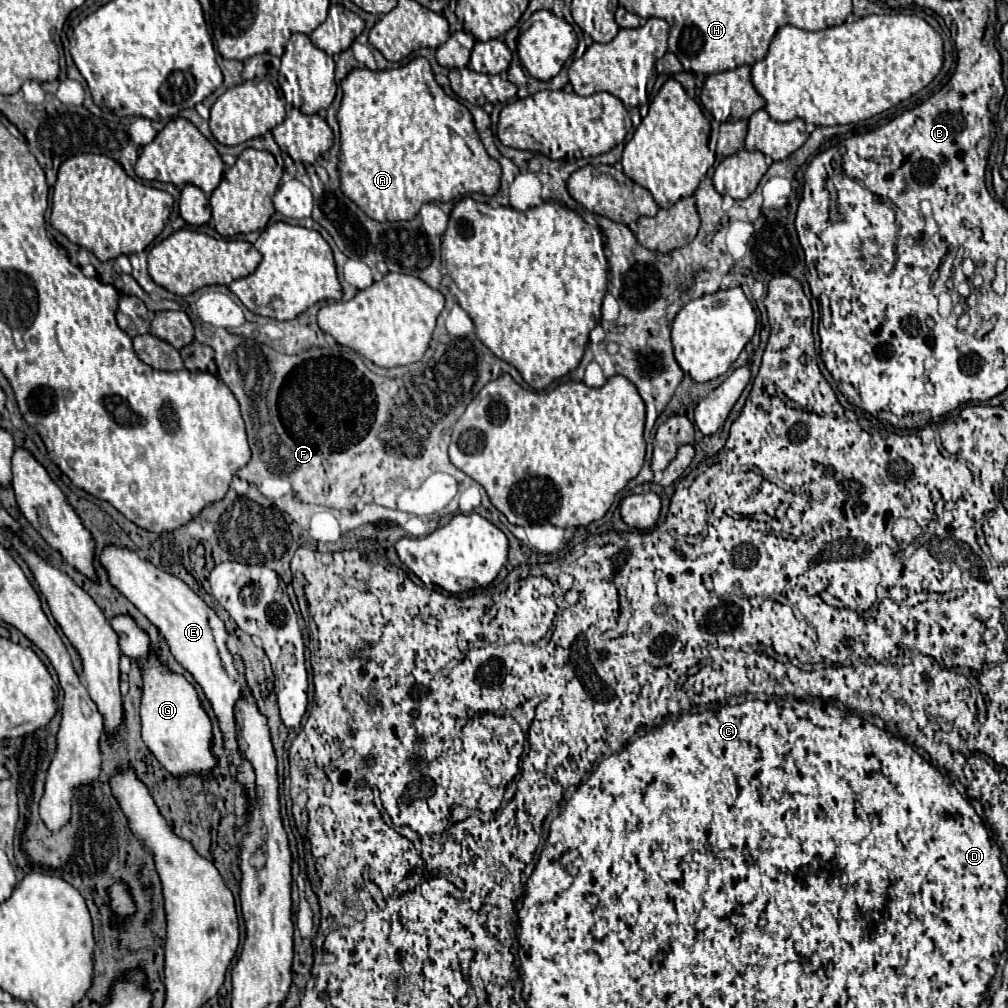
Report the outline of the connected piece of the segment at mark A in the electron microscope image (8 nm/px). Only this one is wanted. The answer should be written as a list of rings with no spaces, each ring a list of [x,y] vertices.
[[[414,57],[408,65],[404,67],[396,67],[396,69],[384,69],[384,71],[370,71],[366,67],[362,69],[352,69],[344,81],[342,81],[342,103],[340,103],[340,111],[338,111],[338,123],[340,123],[340,151],[342,151],[342,159],[338,163],[338,171],[340,171],[340,189],[342,193],[352,199],[368,217],[372,217],[374,221],[408,221],[412,217],[416,217],[416,213],[420,211],[420,207],[424,203],[430,201],[452,201],[458,195],[464,193],[486,193],[486,195],[494,195],[500,189],[500,163],[496,159],[492,159],[482,141],[478,131],[474,129],[474,121],[472,121],[472,113],[468,111],[468,107],[464,103],[460,103],[458,99],[448,97],[442,87],[436,83],[434,73],[430,69],[430,63],[424,57]]]

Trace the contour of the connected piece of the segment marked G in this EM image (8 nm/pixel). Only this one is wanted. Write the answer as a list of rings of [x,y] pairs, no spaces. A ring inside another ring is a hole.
[[[120,615],[110,619],[112,629],[120,637],[120,651],[130,659],[138,659],[142,663],[144,673],[144,695],[142,695],[142,739],[154,757],[162,763],[166,771],[172,775],[186,775],[190,771],[198,771],[202,775],[210,773],[216,759],[210,753],[212,741],[212,725],[206,711],[200,705],[196,689],[182,677],[158,663],[158,659],[150,653],[148,635],[138,629],[132,617]]]

